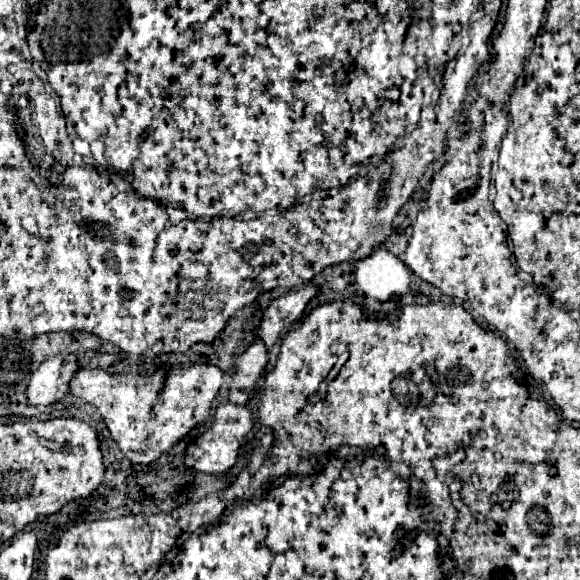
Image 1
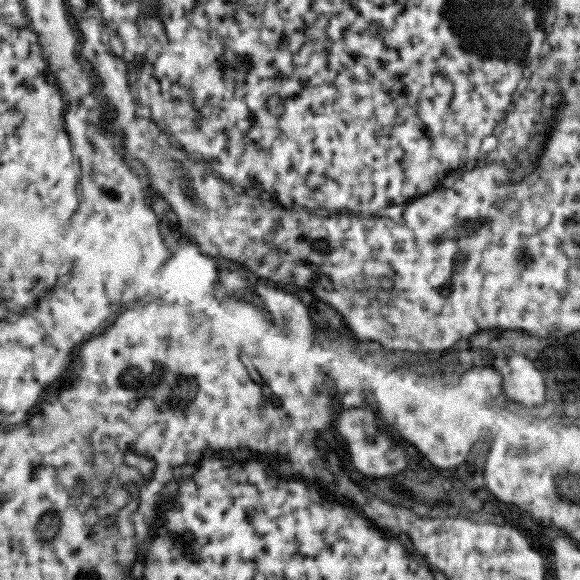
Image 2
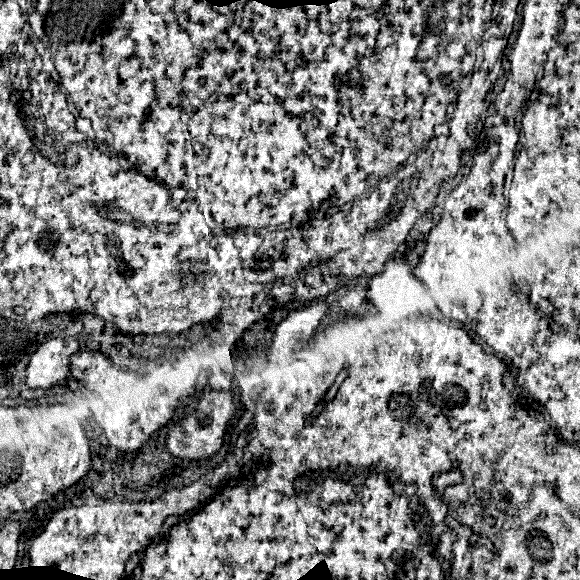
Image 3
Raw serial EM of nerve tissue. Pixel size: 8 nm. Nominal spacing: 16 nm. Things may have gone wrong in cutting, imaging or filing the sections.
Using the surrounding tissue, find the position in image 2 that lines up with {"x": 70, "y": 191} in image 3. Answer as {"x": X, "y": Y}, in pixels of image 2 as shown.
{"x": 502, "y": 209}

